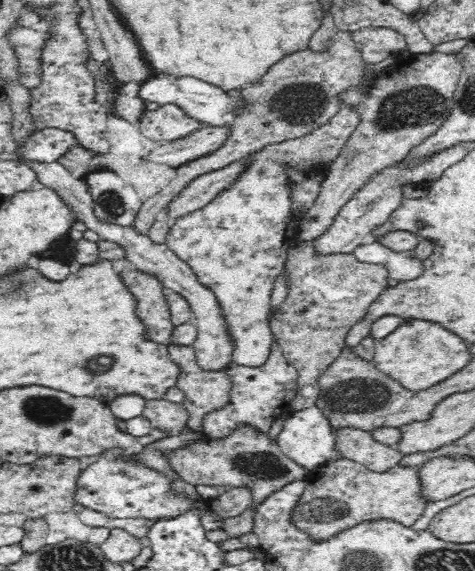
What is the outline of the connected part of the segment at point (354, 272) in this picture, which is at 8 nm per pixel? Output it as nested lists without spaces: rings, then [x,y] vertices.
[[[297,240],[287,254],[282,276],[287,281],[287,296],[277,306],[277,310],[270,314],[269,326],[283,356],[298,371],[299,390],[311,386],[311,390],[317,388],[313,392],[320,392],[317,378],[339,357],[346,346],[345,337],[349,329],[367,314],[370,304],[387,287],[388,272],[383,265],[360,262],[353,254],[317,253],[311,242]]]

